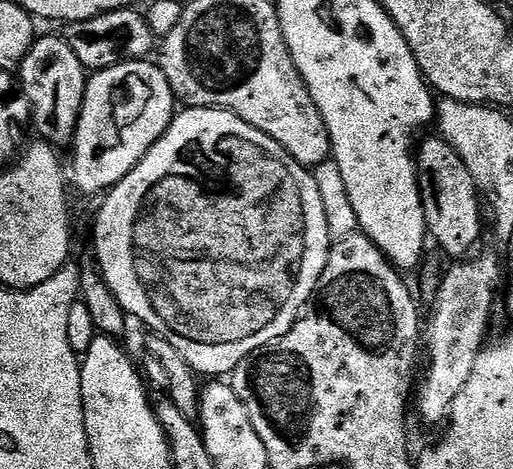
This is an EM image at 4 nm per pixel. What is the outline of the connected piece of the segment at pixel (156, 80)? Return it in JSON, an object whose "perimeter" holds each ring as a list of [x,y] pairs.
{"perimeter":[[[130,60],[102,68],[87,80],[72,150],[72,179],[86,194],[107,192],[121,183],[172,124],[178,100],[155,62]]]}

